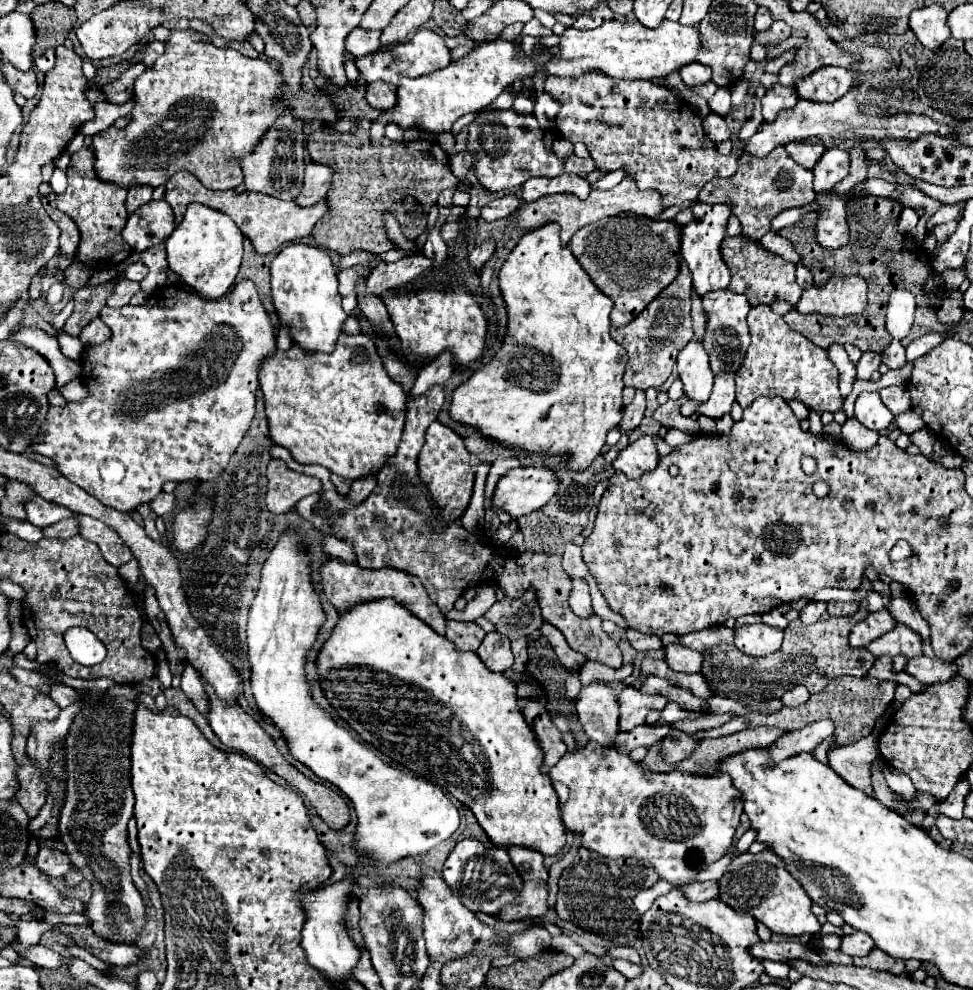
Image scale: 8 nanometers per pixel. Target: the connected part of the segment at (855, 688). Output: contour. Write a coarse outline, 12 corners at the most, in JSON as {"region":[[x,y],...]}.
{"region":[[834,678],[800,706],[750,712],[750,728],[836,722],[836,744],[868,736],[894,682]]}

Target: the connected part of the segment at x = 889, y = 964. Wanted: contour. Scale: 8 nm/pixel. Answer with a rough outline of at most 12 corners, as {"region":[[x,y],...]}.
{"region":[[880,948],[864,958],[854,958],[854,966],[888,970],[894,974],[914,972],[920,960],[894,960]]}

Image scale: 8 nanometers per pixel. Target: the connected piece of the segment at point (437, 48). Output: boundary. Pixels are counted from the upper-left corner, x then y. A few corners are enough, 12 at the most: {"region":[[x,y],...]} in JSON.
{"region":[[432,30],[356,60],[366,84],[398,84],[450,64]]}

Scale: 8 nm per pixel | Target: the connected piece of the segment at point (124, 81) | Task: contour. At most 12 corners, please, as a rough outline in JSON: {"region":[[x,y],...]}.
{"region":[[146,64],[130,66],[102,88],[106,100],[124,104],[134,96],[134,82]]}

